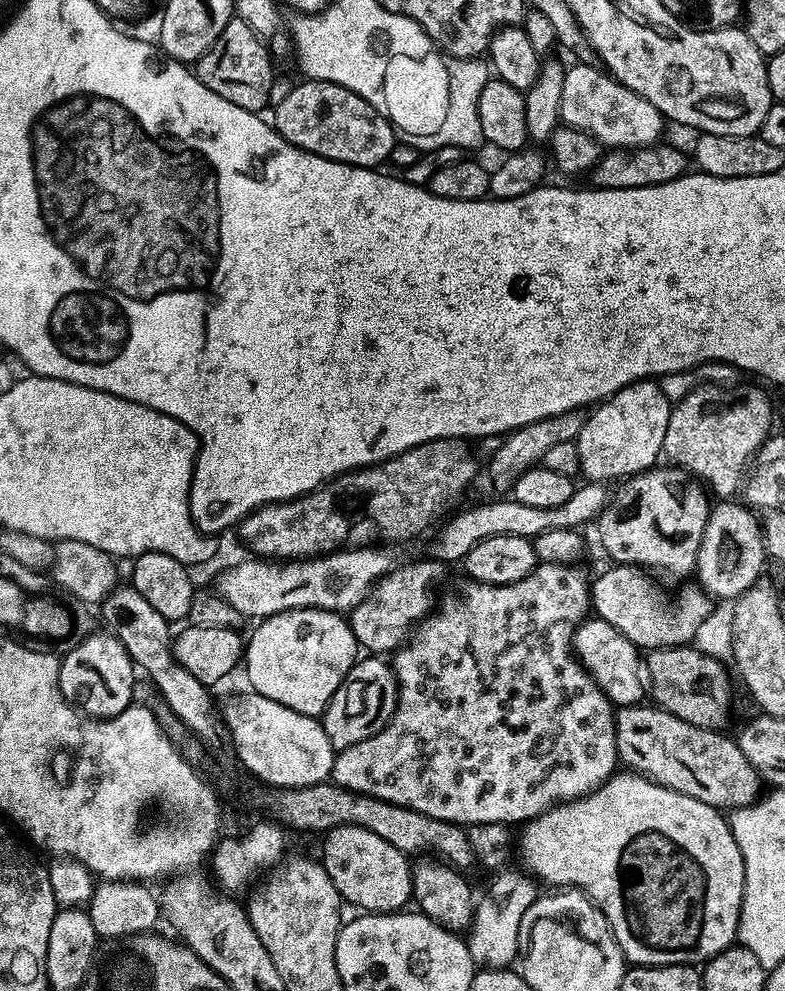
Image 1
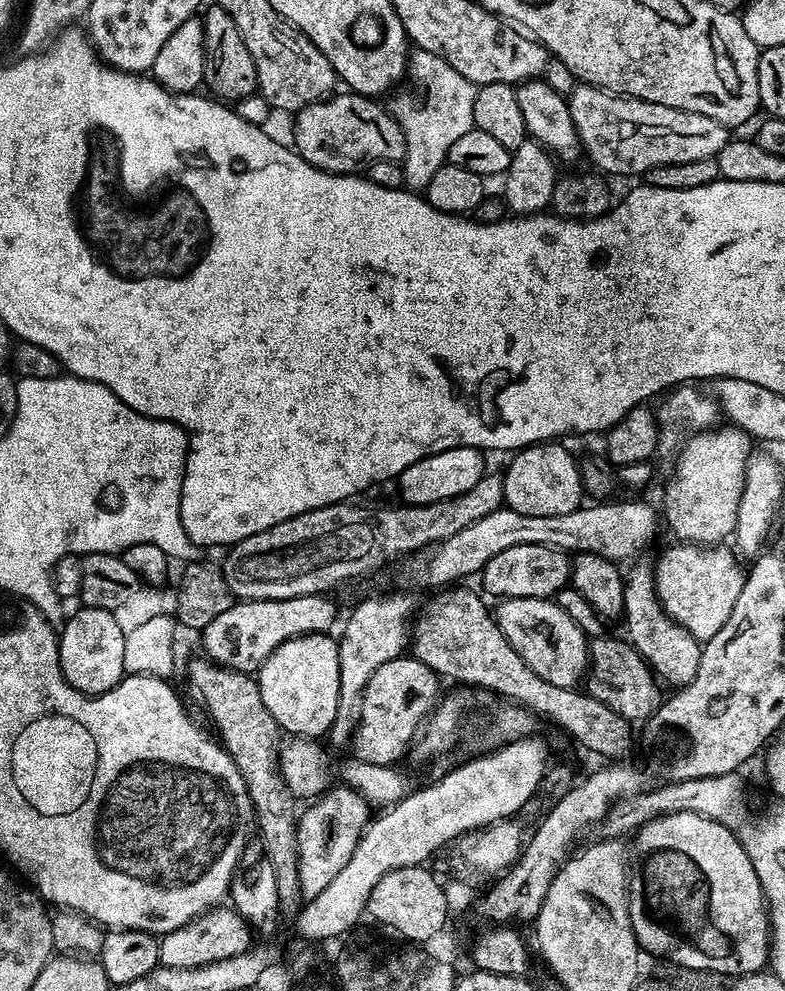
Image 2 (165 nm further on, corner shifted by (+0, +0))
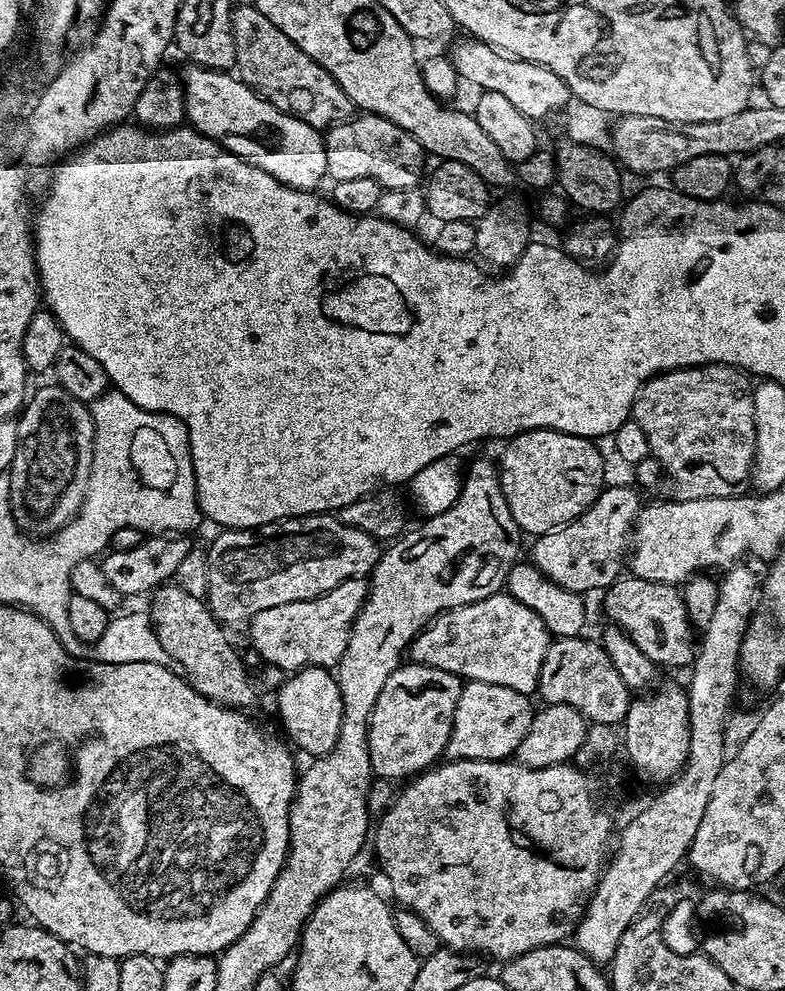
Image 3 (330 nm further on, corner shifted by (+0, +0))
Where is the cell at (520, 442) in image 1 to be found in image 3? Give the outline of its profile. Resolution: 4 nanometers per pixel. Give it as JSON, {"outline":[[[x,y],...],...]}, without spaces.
{"outline":[[[332,514],[288,516],[261,528],[237,528],[219,534],[206,548],[210,570],[206,603],[225,626],[243,625],[270,606],[318,598],[342,582],[367,577],[382,551],[376,538],[344,525]]]}

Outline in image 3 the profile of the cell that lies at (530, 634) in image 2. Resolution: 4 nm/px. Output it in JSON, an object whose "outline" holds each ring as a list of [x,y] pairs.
{"outline":[[[497,594],[451,608],[436,616],[412,639],[410,660],[413,664],[434,666],[459,676],[461,681],[493,683],[527,694],[538,689],[544,655],[550,643],[546,625],[513,596]]]}

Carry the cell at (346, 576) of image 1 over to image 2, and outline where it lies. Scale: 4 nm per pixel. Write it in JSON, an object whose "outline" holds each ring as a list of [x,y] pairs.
{"outline":[[[624,500],[621,504],[612,504],[613,502],[592,502],[589,503],[589,508],[587,506],[581,506],[579,508],[575,508],[573,512],[570,514],[518,514],[518,510],[514,510],[510,507],[502,507],[498,510],[494,510],[494,514],[486,514],[486,518],[478,518],[478,522],[474,522],[471,526],[466,526],[466,530],[458,530],[458,534],[454,534],[450,538],[446,538],[445,540],[437,542],[437,544],[430,544],[427,547],[420,549],[415,554],[409,555],[407,557],[406,563],[408,565],[404,568],[404,576],[409,580],[410,583],[413,584],[416,588],[426,588],[430,587],[431,590],[440,590],[445,586],[455,585],[457,582],[463,581],[460,580],[463,576],[472,576],[475,577],[477,574],[483,572],[484,567],[486,566],[486,562],[490,562],[490,558],[494,558],[494,554],[502,554],[502,550],[510,550],[510,546],[526,546],[529,544],[530,546],[546,546],[547,548],[558,548],[562,552],[567,552],[569,554],[579,554],[581,552],[593,552],[594,554],[598,554],[602,558],[606,558],[607,560],[615,560],[617,562],[625,562],[624,560],[628,560],[627,562],[632,562],[637,559],[636,556],[640,551],[643,550],[644,547],[647,546],[648,543],[651,542],[652,539],[656,536],[656,516],[658,520],[658,512],[651,508],[648,504],[643,504],[640,500]]]}

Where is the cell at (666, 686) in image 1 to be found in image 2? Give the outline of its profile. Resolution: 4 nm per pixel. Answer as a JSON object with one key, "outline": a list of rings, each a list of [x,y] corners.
{"outline":[[[605,634],[591,641],[588,650],[586,684],[587,680],[588,695],[598,698],[598,702],[610,706],[614,714],[626,718],[629,722],[643,722],[660,709],[661,681],[627,639],[615,640],[611,634]]]}

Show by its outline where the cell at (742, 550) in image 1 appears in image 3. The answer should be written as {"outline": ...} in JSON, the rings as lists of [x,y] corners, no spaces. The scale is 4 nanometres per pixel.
{"outline":[[[631,574],[621,575],[619,580],[611,584],[603,593],[604,596],[604,612],[609,616],[611,623],[617,628],[621,628],[626,635],[634,642],[634,646],[638,646],[638,650],[642,650],[642,654],[646,654],[656,665],[664,668],[670,666],[689,667],[695,659],[697,641],[692,640],[694,629],[688,620],[686,614],[686,606],[681,589],[674,584],[666,582],[654,582],[646,578],[638,578]]]}

